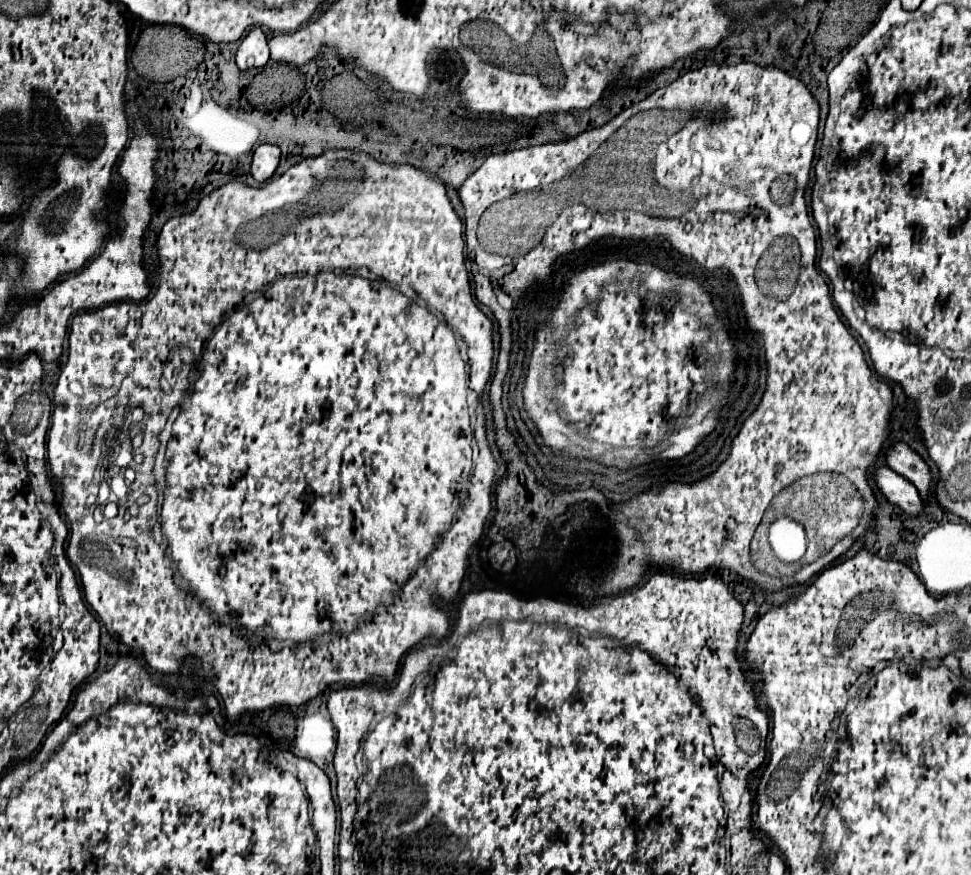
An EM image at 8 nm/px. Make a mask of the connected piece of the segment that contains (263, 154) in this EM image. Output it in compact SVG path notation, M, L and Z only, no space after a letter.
M261 144L257 146L255 154L253 154L253 166L251 166L251 174L257 182L265 182L273 176L273 172L277 170L281 158L281 150L275 144Z

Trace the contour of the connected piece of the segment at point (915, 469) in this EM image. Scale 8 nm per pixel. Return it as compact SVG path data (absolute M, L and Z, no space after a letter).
M903 442L895 444L887 452L887 466L891 470L895 470L897 474L905 476L907 480L911 480L917 486L923 500L929 498L929 494L931 494L931 470L929 470L927 462L915 450L911 450Z

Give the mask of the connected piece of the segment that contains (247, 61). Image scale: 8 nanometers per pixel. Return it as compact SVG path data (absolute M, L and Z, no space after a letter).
M253 28L241 42L239 50L237 50L237 66L241 70L249 70L249 68L261 68L267 64L269 60L269 46L267 46L267 38L261 32L261 28Z

